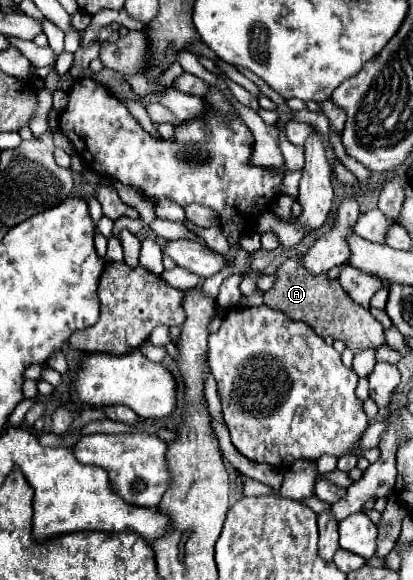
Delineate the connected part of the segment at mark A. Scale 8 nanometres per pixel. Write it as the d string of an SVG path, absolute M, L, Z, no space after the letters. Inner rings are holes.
M296 254L282 262L282 266L274 274L274 286L264 294L264 304L282 310L292 320L302 320L310 324L318 336L332 336L334 340L342 340L350 350L378 348L380 344L384 344L384 328L370 314L370 310L364 310L364 306L352 302L352 298L348 298L338 280L330 280L328 274L308 274L308 270L300 266L300 258L304 256Z

